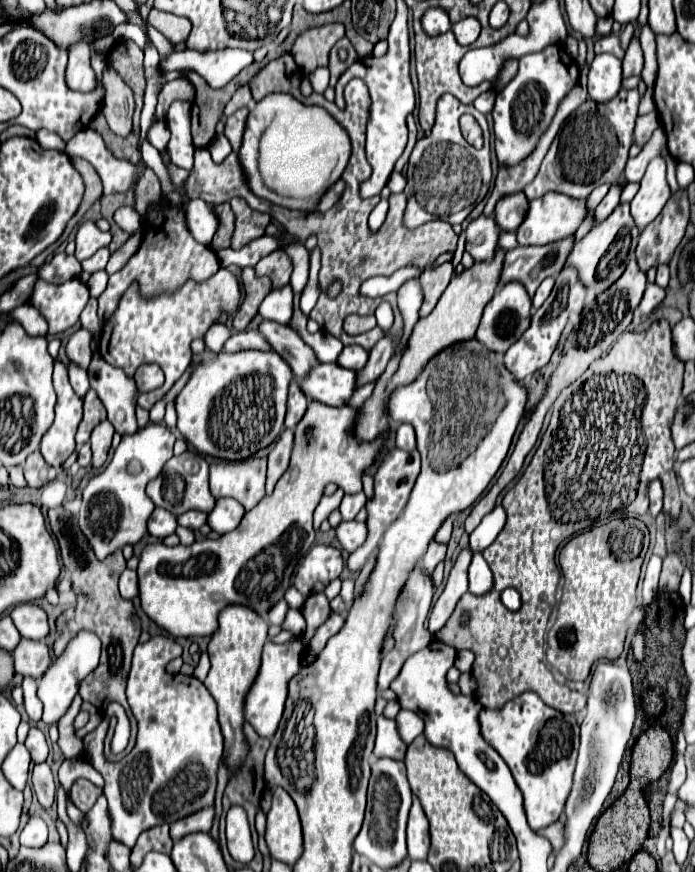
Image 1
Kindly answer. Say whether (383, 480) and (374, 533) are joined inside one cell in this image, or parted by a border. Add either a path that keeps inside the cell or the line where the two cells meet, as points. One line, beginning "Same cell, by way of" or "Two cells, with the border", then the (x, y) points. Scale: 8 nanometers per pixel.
Same cell, by way of (377, 507)

